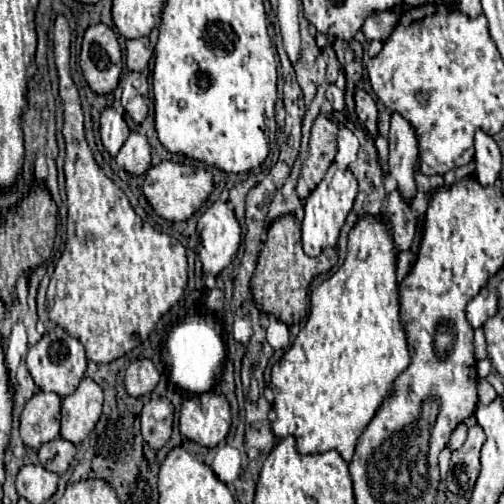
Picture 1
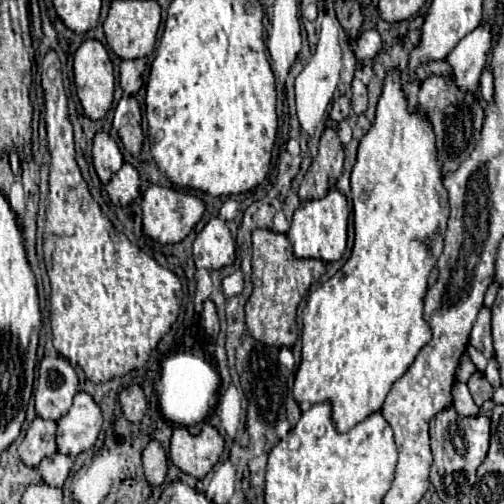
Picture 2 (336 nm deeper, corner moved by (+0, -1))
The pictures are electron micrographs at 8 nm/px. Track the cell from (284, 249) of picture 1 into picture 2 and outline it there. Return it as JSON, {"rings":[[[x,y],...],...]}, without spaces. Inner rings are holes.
{"rings":[[[254,230],[252,232],[252,282],[254,290],[246,304],[246,326],[254,340],[276,346],[276,348],[292,348],[298,340],[298,326],[296,326],[296,310],[302,302],[304,294],[308,292],[314,276],[324,274],[324,264],[318,260],[316,268],[314,260],[298,260],[290,250],[290,240],[284,234],[274,234],[270,230]]]}

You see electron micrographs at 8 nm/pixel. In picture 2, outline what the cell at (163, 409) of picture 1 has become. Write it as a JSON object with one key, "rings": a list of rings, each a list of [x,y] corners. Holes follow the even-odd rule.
{"rings":[[[150,442],[144,452],[142,452],[142,462],[144,462],[144,472],[146,480],[152,486],[160,486],[166,478],[166,454],[158,442]]]}

